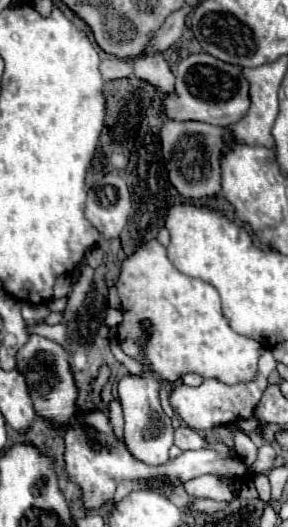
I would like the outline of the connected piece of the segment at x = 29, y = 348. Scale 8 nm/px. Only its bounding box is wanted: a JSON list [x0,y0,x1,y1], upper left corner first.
[16,335,248,511]

